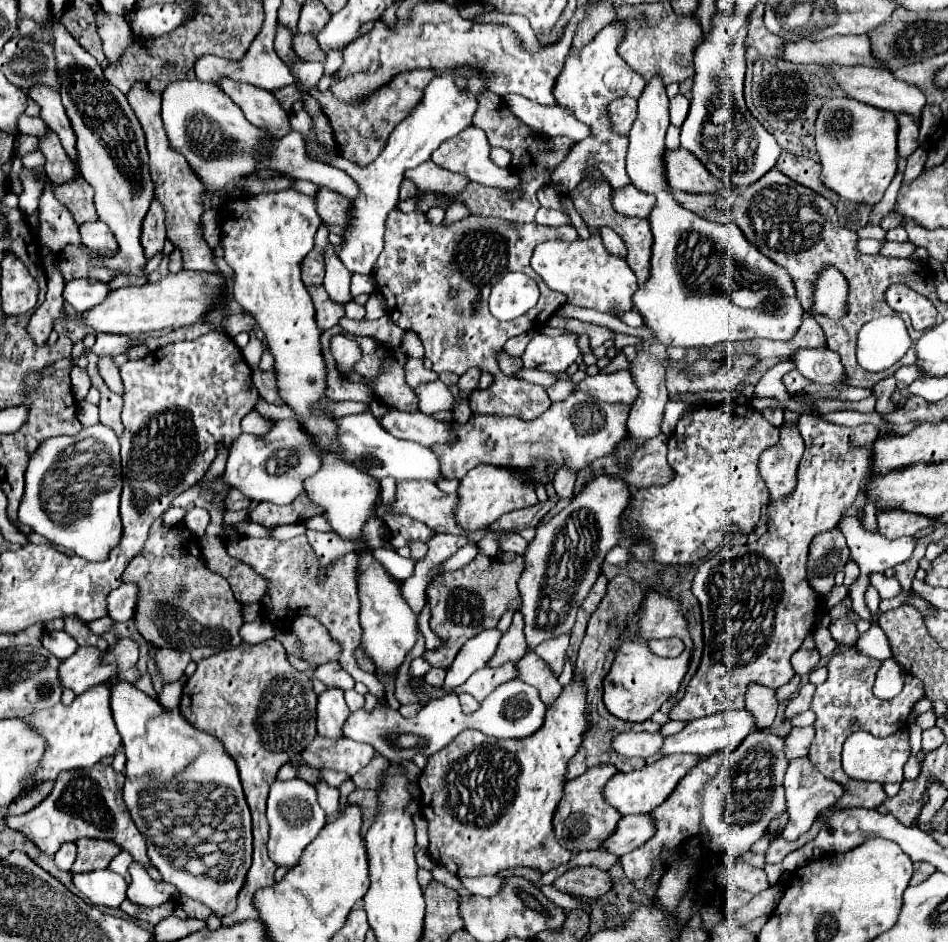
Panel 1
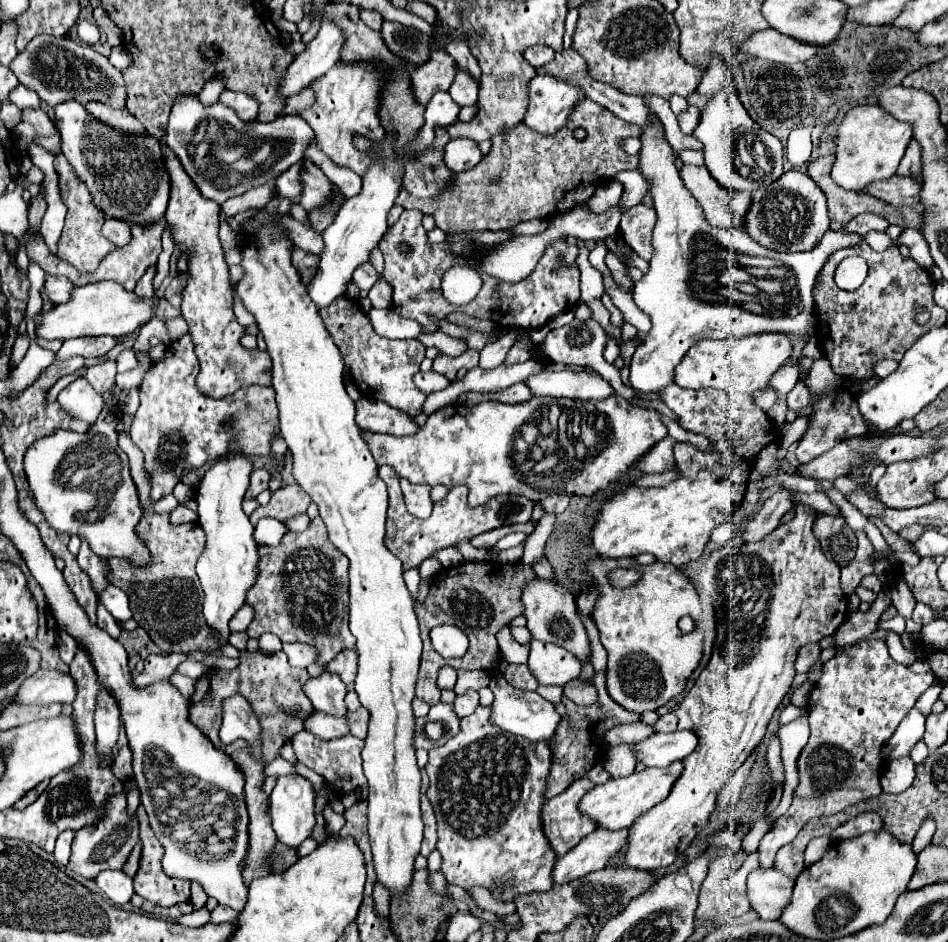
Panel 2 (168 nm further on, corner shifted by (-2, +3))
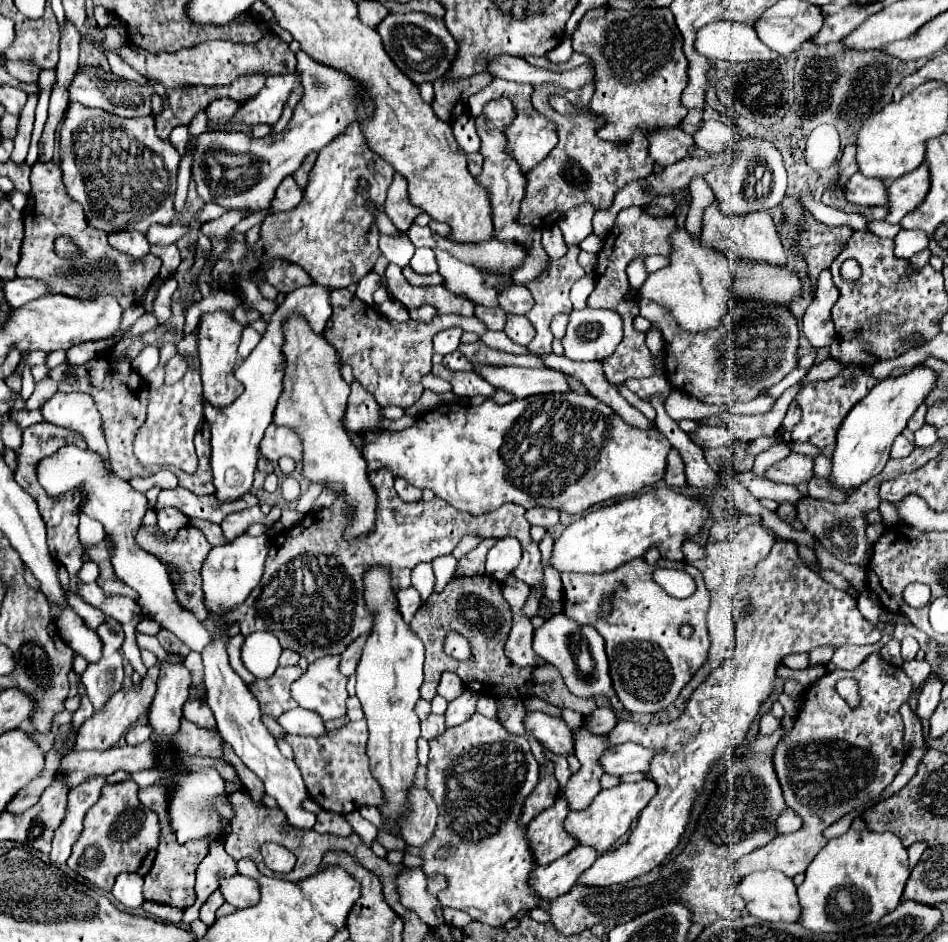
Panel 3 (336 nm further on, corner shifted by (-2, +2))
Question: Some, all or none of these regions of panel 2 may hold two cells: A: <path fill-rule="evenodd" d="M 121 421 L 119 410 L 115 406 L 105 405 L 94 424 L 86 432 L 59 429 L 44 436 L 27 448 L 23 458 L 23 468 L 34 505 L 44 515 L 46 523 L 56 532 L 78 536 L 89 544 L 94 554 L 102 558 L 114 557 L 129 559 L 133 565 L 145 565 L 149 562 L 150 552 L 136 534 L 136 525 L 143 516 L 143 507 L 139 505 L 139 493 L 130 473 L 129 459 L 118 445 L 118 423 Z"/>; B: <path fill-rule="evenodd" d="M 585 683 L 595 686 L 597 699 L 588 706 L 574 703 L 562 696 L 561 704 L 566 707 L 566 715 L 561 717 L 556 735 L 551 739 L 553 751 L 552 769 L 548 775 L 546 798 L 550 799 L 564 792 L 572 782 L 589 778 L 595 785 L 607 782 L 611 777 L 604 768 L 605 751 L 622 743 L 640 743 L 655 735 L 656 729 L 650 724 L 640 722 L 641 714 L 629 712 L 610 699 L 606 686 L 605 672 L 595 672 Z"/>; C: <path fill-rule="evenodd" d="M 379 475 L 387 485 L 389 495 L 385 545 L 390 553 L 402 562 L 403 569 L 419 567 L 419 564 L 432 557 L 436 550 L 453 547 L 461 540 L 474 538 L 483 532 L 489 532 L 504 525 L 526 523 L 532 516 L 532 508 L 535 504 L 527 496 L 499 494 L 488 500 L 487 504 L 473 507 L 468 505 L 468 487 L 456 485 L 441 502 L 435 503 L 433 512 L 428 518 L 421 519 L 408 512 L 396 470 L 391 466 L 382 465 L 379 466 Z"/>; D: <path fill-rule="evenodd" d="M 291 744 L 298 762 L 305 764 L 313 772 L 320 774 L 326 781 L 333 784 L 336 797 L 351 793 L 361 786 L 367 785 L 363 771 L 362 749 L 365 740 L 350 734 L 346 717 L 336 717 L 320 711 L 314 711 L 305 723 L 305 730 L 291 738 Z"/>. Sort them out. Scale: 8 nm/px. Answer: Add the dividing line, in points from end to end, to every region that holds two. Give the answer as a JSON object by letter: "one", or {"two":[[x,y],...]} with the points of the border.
{"A":"one","B":{"two":[[639,722],[624,723],[612,728],[603,737],[608,746]]},"C":"one","D":{"two":[[305,730],[311,731],[322,739],[332,739],[347,733],[349,734]]}}

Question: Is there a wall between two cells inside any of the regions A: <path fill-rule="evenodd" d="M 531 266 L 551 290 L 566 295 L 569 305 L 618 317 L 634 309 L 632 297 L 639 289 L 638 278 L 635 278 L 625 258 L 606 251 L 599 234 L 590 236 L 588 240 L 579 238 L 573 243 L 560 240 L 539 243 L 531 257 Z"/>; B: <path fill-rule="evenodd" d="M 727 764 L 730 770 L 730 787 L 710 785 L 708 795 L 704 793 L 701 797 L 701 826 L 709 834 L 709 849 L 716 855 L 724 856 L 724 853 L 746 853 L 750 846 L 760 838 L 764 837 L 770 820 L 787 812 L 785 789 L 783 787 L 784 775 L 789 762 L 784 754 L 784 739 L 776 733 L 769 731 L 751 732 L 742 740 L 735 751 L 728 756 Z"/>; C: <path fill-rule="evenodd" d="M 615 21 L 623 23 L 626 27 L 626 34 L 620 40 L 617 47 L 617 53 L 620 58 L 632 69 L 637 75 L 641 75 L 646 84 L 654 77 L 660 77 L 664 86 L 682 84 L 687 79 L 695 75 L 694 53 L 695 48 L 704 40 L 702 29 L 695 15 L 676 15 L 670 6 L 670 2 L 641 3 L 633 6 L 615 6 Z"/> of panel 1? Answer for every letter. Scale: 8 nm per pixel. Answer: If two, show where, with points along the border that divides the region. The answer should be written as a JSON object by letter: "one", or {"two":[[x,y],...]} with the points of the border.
{"A":"one","B":"one","C":"one"}

